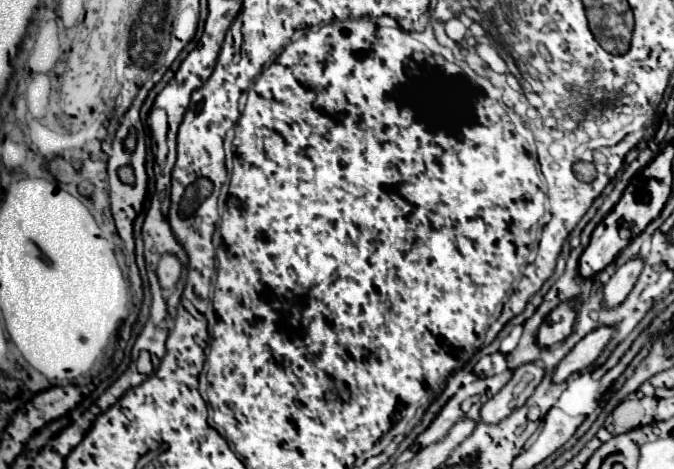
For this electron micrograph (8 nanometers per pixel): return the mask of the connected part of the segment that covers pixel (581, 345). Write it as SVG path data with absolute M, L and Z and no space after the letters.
M598 327L592 333L588 333L582 341L576 343L576 347L560 361L560 365L554 369L554 377L552 381L556 383L564 383L572 373L586 369L588 365L592 365L596 361L596 357L604 351L608 339L612 337L614 329L612 327Z

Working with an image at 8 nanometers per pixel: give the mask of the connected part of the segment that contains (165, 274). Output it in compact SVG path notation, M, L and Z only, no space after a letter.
M164 253L158 263L158 269L156 269L156 275L158 275L162 289L174 287L176 281L180 279L180 271L182 271L182 265L180 265L178 257L174 253Z

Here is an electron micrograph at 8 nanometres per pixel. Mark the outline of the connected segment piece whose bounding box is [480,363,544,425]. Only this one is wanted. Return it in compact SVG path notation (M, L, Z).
M522 365L512 373L512 379L498 391L490 401L486 401L480 409L480 421L486 425L496 425L506 419L514 409L522 407L526 399L534 393L538 383L544 377L544 369L530 365Z

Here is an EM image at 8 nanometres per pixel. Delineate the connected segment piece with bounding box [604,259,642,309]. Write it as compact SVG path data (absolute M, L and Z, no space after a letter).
M630 259L622 267L616 269L616 273L610 277L610 281L604 285L604 307L606 309L616 309L628 293L632 291L638 275L642 269L642 259Z

